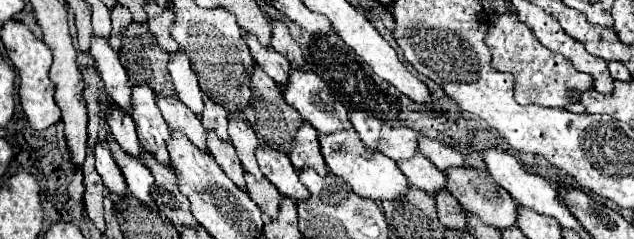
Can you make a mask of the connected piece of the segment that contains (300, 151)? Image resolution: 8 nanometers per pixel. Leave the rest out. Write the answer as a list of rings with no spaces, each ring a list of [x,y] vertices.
[[[304,123],[300,127],[300,131],[296,133],[296,141],[290,151],[290,161],[298,171],[304,167],[312,167],[318,171],[318,175],[322,175],[322,177],[328,175],[328,165],[320,153],[318,131],[312,125]]]

